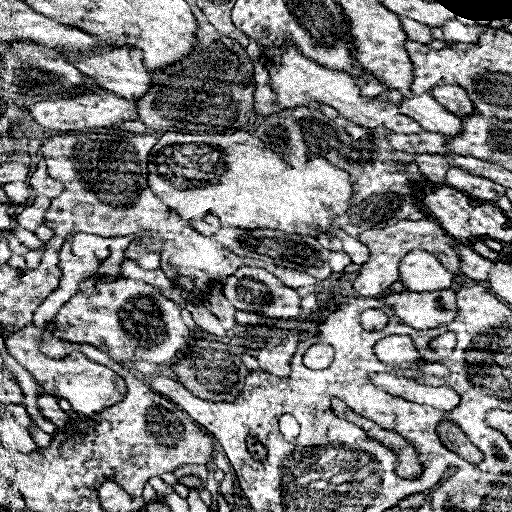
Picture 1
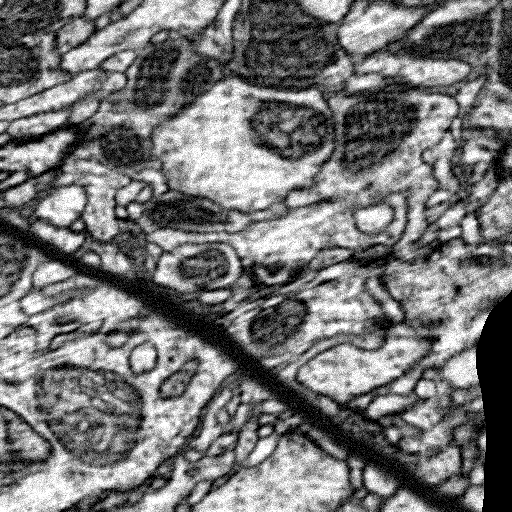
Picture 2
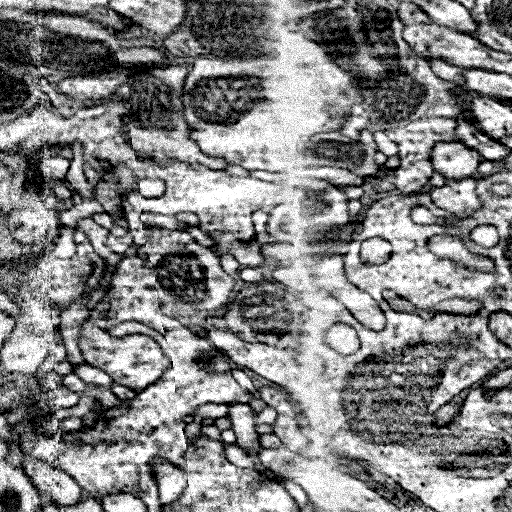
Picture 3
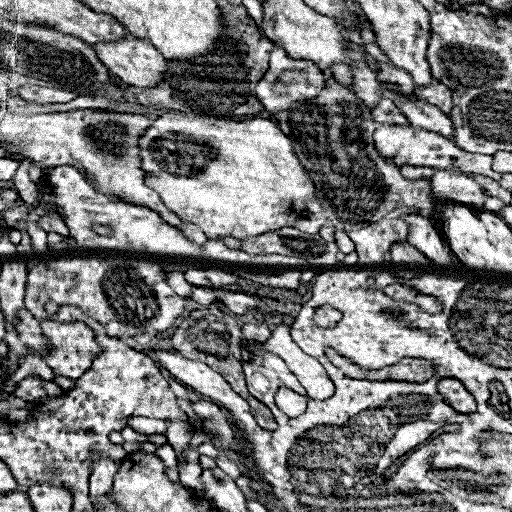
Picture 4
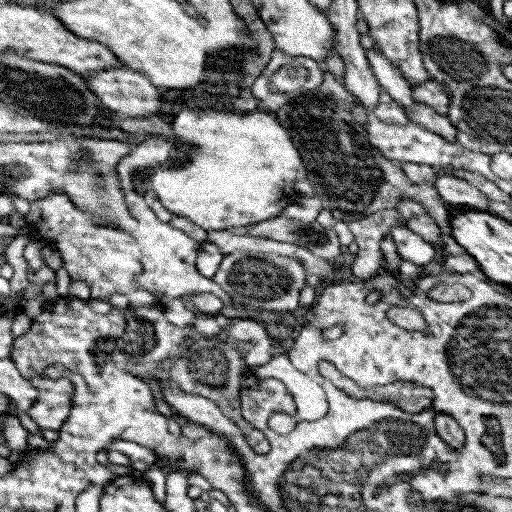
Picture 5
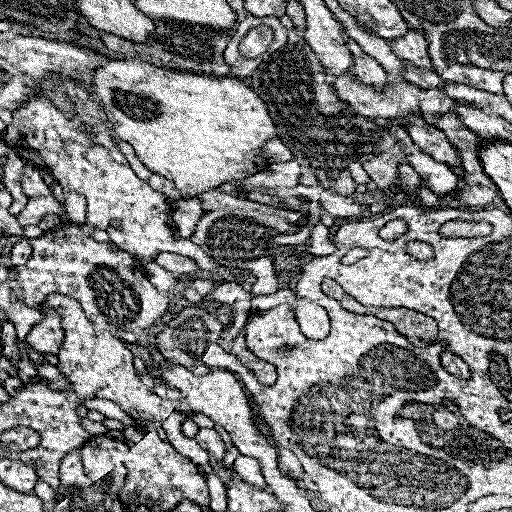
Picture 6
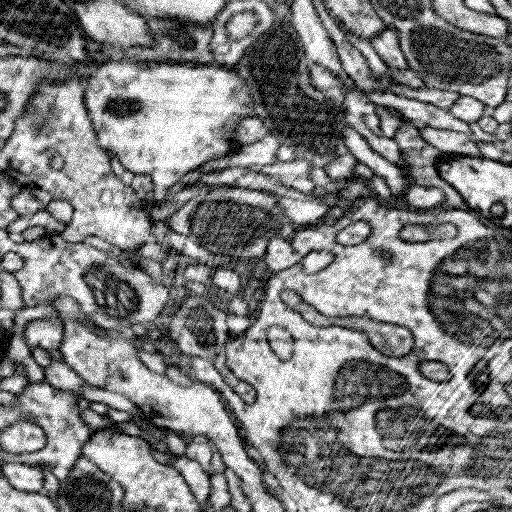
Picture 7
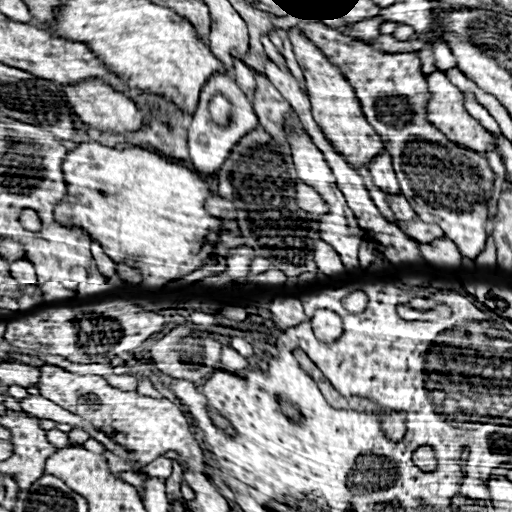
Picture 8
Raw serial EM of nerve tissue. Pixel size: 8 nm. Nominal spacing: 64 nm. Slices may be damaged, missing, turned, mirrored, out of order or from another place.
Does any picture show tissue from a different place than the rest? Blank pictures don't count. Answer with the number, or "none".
none

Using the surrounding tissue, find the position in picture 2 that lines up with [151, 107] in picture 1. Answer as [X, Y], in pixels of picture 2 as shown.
[336, 61]

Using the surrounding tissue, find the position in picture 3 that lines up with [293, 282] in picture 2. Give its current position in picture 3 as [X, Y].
[214, 243]

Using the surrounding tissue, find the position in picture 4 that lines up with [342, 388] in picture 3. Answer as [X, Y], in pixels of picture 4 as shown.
[288, 451]

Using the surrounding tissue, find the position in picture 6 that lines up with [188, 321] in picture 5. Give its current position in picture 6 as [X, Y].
[169, 287]

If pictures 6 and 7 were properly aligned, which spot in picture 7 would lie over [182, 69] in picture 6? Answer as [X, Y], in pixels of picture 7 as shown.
[170, 60]

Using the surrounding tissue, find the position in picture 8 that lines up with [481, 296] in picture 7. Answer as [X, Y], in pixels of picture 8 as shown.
[469, 374]

